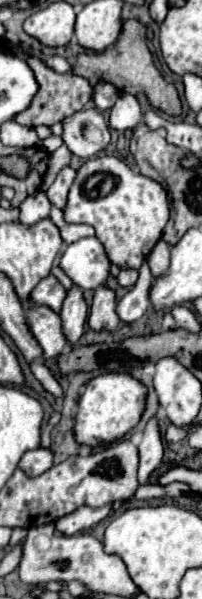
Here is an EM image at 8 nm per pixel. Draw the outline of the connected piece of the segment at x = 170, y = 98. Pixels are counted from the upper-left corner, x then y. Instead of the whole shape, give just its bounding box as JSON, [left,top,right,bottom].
[74,19,182,115]

